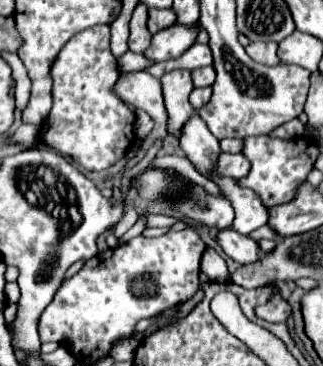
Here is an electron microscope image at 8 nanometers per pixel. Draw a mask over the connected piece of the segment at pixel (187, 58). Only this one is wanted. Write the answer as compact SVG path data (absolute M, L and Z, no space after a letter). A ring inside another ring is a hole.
M195 43L193 47L189 47L181 57L177 59L169 59L169 61L163 61L163 63L155 63L149 73L153 73L157 79L163 77L163 73L169 73L169 71L175 71L175 69L197 69L197 67L207 67L213 63L213 57L211 57L211 49L207 45L201 45L201 43Z

